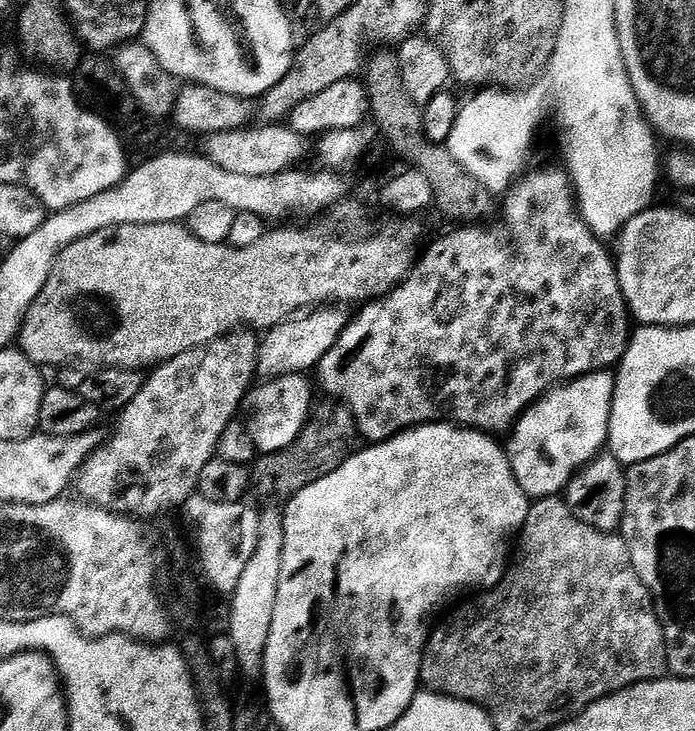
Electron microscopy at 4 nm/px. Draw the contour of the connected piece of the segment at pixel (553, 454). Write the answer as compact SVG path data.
M611 371L579 376L527 408L507 437L506 455L512 476L529 498L556 498L585 465L601 455L608 442L608 423L616 378Z

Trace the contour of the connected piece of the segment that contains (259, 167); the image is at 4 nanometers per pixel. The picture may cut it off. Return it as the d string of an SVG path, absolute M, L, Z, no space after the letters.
M266 124L258 130L241 128L233 131L215 132L207 140L206 156L226 172L247 176L270 176L280 174L297 165L308 152L307 137L282 124Z

